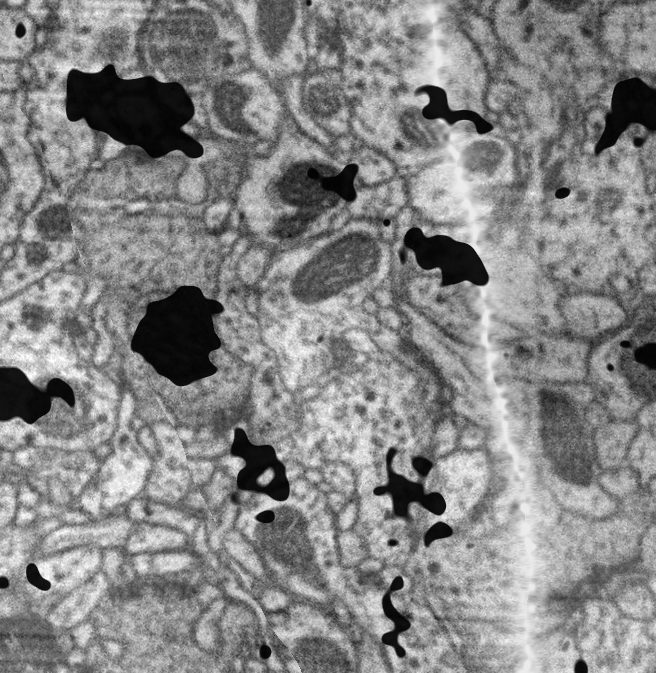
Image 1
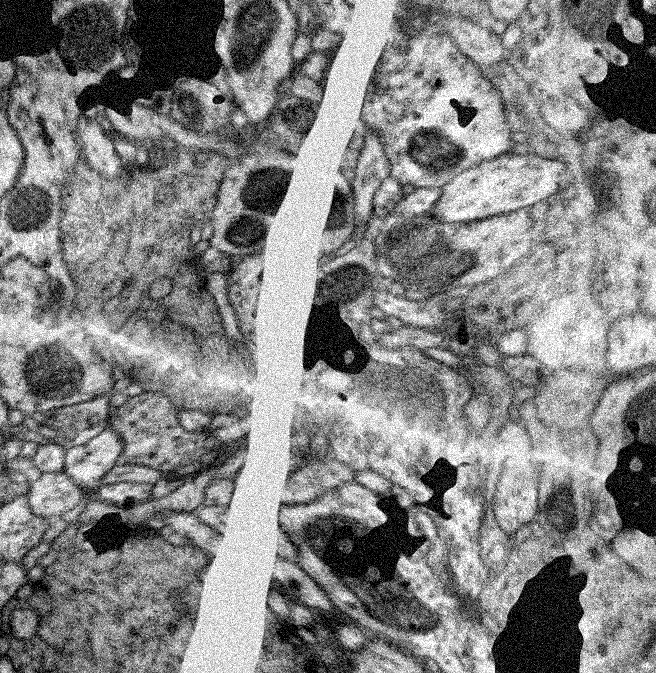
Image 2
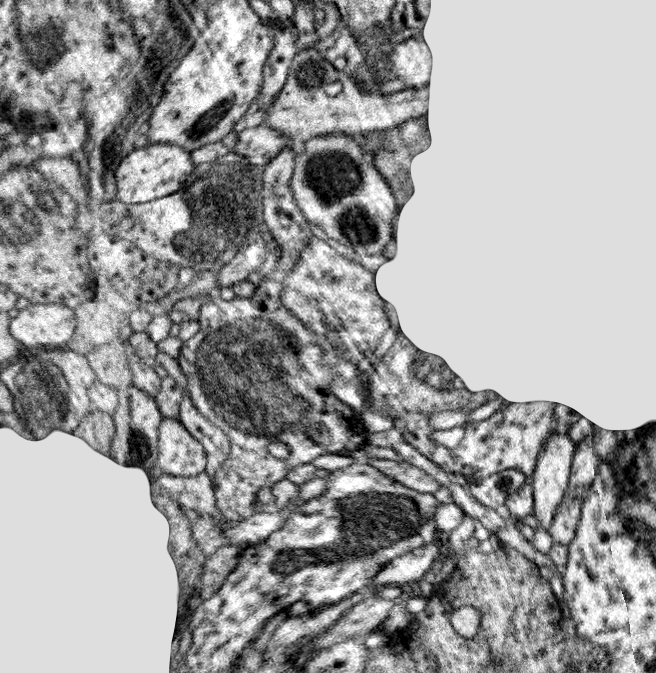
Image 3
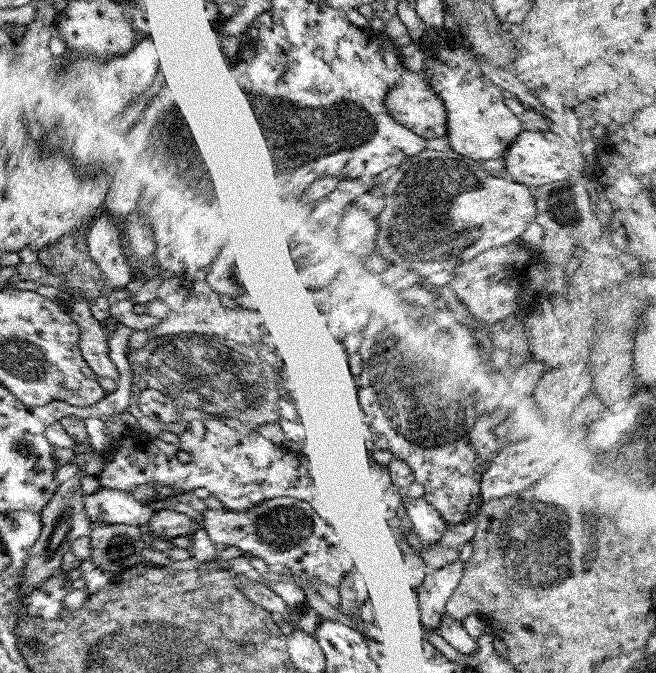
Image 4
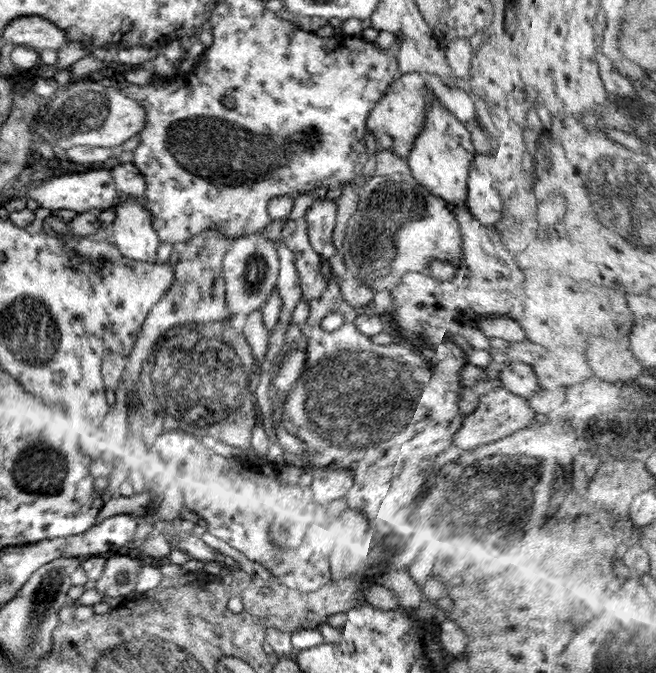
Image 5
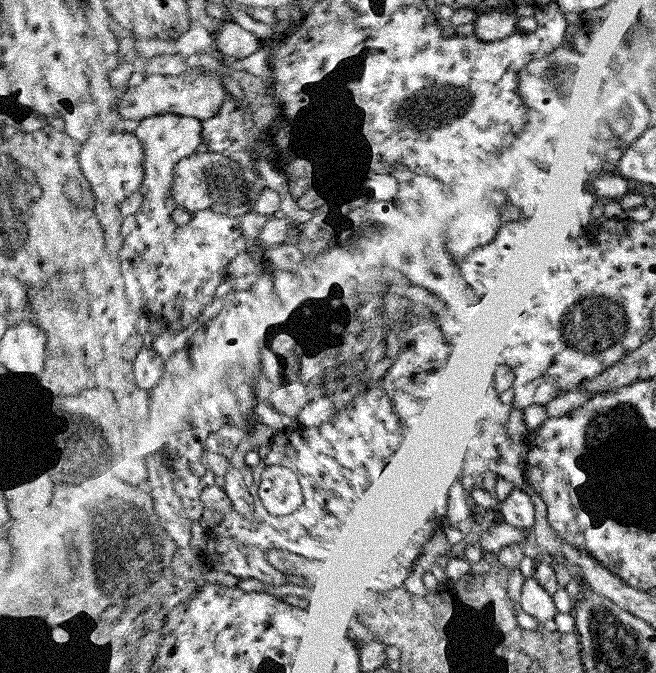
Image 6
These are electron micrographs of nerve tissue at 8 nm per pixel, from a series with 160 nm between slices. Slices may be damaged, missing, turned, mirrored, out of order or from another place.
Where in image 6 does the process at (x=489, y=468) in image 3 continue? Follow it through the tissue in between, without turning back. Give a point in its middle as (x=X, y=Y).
(x=331, y=469)

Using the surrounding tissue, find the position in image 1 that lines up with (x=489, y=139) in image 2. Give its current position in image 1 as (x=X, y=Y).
(x=460, y=104)

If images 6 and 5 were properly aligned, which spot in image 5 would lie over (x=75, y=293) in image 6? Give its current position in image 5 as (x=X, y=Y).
(x=596, y=297)

